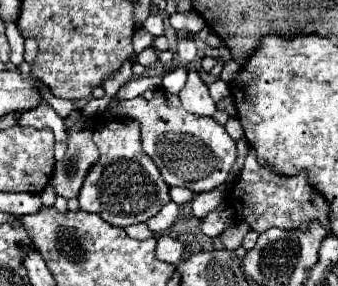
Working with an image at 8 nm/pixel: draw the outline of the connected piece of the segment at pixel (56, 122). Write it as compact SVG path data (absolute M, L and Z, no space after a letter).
M41 105L41 109L33 109L33 113L25 113L25 117L17 117L17 119L21 125L29 125L35 129L51 129L55 133L55 147L57 147L55 159L61 159L65 155L67 127L51 105Z

